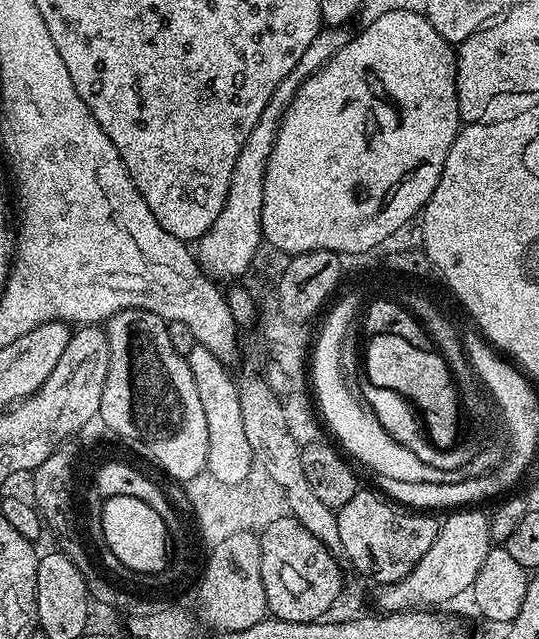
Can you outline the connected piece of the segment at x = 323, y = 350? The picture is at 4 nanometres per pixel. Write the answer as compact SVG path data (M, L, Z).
M346 297L332 307L325 312L326 320L323 321L322 328L319 331L317 329L312 343L312 395L316 400L321 422L326 427L330 426L331 433L338 438L337 446L343 452L346 450L345 454L351 460L359 459L368 470L374 471L375 476L383 475L416 485L452 485L456 481L468 481L489 475L490 463L494 463L494 451L490 451L490 455L479 455L475 450L470 460L456 469L436 469L420 461L420 457L416 457L412 449L404 449L404 445L400 445L400 441L393 439L388 429L384 429L384 425L376 421L363 400L346 388L346 379L342 376L342 342L345 341L346 334L350 331L350 322L358 311L358 301L354 297Z

